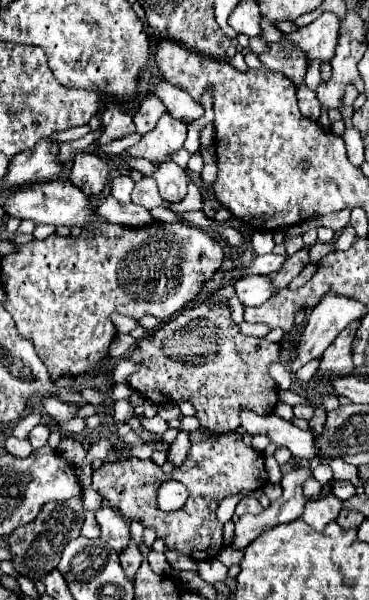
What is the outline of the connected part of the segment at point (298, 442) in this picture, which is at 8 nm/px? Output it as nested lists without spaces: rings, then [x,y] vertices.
[[[246,410],[240,420],[242,420],[242,428],[248,434],[252,436],[266,434],[276,446],[288,448],[294,458],[302,458],[302,460],[322,458],[322,452],[316,446],[316,438],[310,430],[300,430],[294,424],[278,418],[276,414],[258,416]]]

